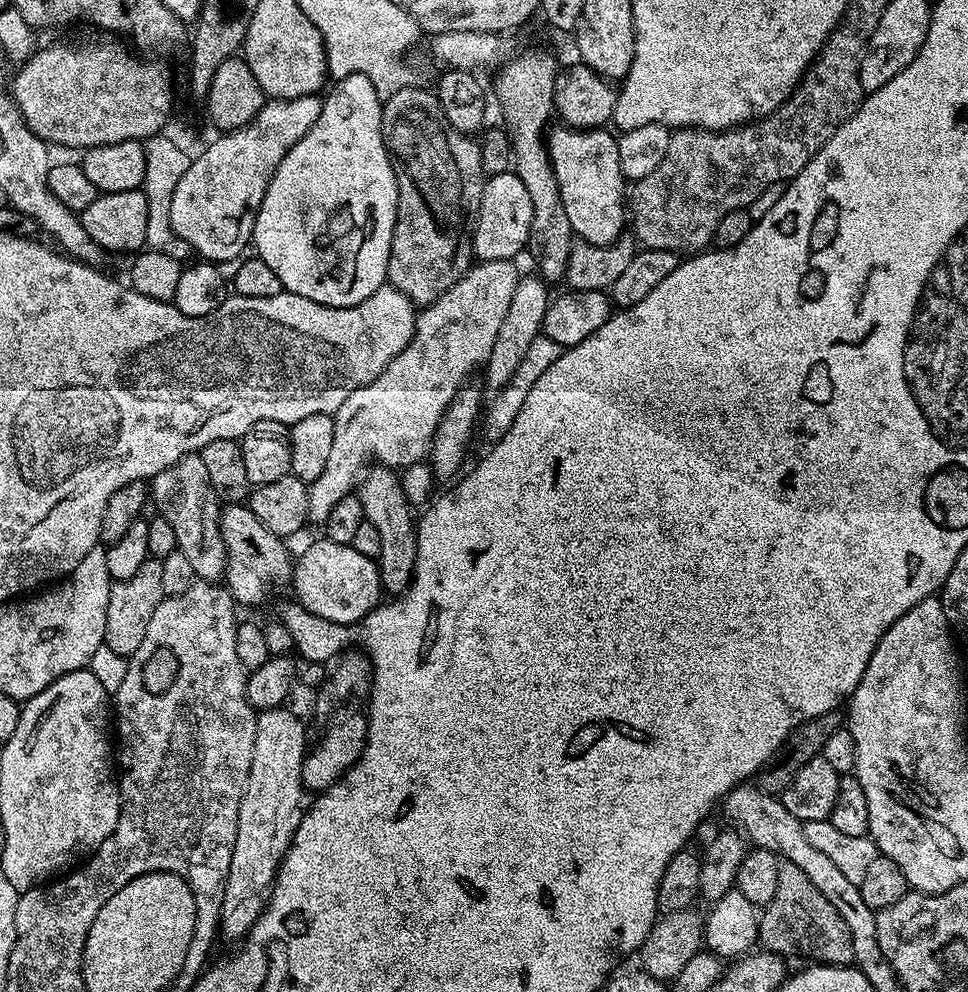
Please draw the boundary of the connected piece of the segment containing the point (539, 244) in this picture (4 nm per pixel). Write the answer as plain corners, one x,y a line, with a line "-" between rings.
544,48
538,49
537,52
524,52
521,56
514,56
499,65
495,73
496,100
504,111
503,127
512,138
514,171
522,178
526,194
530,194
532,217
526,252
536,259
535,271
545,281
560,282
566,274
574,233
570,226
570,218
566,218
566,206
562,206
558,178
552,169
552,159
548,157
548,146
544,141
546,129
549,127
548,119
553,119
554,116
552,99
558,63
556,64
555,58

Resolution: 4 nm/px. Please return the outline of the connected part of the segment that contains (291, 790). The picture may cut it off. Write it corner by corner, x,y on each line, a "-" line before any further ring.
279,706
277,708
263,709
256,718
256,733
254,734
254,758
250,762
250,774
246,778
246,786
242,794
242,802
238,806
238,834
234,838
234,854
230,858
230,874
226,878
226,886
224,887
224,897
222,898
222,910
220,911
220,931
219,935
224,936
228,940
236,940
235,942
243,941
247,936
248,931
254,926
254,922
260,917
260,913
264,910
266,897
272,891
272,883
276,881
276,872
280,869
280,862
284,859
286,850
292,845
294,834
300,825
300,819
305,813
306,789
304,783
300,781
300,771
304,765
306,755
306,744
304,748
304,724
292,712
287,712
287,707

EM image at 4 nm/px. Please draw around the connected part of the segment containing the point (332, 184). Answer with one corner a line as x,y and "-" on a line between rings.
361,72
337,80
331,86
332,89
330,89
331,87
327,89
328,96
323,97
324,105
322,114
318,114
318,122
314,122
314,126
310,126
310,130
306,130
304,137
289,150
286,158
282,158
274,178
269,182
266,198
262,198
262,206
258,210
254,222
252,244
255,255
259,256
262,262
266,262
266,266
270,266
270,270
274,270
274,274
278,274
278,282
282,282
285,292
293,292
302,298
310,298
310,302
318,302
322,306
353,308
366,302
366,298
370,298
370,294
374,294
374,290
378,290
387,281
390,242
394,234
396,207
398,206
398,186
392,169
392,159
388,157
382,134
384,106
381,89
376,88
374,82

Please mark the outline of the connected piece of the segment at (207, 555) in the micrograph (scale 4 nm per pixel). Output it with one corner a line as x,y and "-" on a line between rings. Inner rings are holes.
198,454
183,456
172,466
166,466
157,476
150,481
150,500
154,505
155,511
174,529
177,549
186,554
186,558
194,566
194,574
201,580
216,582
225,575
228,566
228,555
226,546
222,542
220,533
220,509
222,501
216,497
216,491
210,486
210,474
206,471
206,466
202,463
202,458

